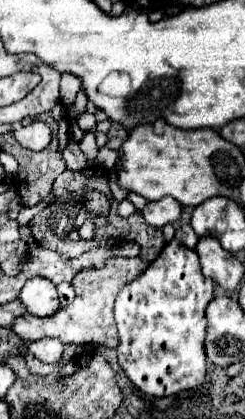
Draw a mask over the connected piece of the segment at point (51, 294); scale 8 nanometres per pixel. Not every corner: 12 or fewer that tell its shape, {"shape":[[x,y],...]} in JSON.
{"shape":[[28,279],[18,299],[28,313],[54,315],[60,309],[56,285]]}

